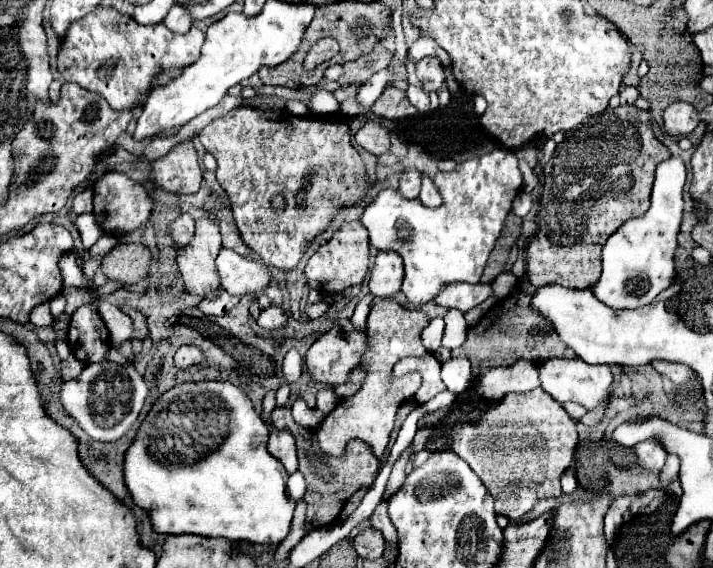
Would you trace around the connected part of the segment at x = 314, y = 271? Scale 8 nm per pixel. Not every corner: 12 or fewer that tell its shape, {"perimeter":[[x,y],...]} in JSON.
{"perimeter":[[344,223],[306,265],[308,285],[340,293],[368,271],[368,233]]}

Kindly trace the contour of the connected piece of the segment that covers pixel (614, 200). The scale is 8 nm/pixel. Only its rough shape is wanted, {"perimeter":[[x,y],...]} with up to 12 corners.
{"perimeter":[[608,107],[542,169],[528,281],[596,285],[604,243],[648,211],[668,147]]}

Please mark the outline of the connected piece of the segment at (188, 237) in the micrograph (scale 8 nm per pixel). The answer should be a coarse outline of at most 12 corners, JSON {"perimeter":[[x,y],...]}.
{"perimeter":[[182,215],[170,225],[170,237],[184,247],[193,239],[194,219]]}

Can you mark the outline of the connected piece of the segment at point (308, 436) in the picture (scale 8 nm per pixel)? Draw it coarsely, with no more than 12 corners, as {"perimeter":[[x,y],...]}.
{"perimeter":[[290,413],[272,421],[296,439],[310,529],[338,519],[344,503],[378,477],[370,447],[352,441],[324,457],[314,431]]}

